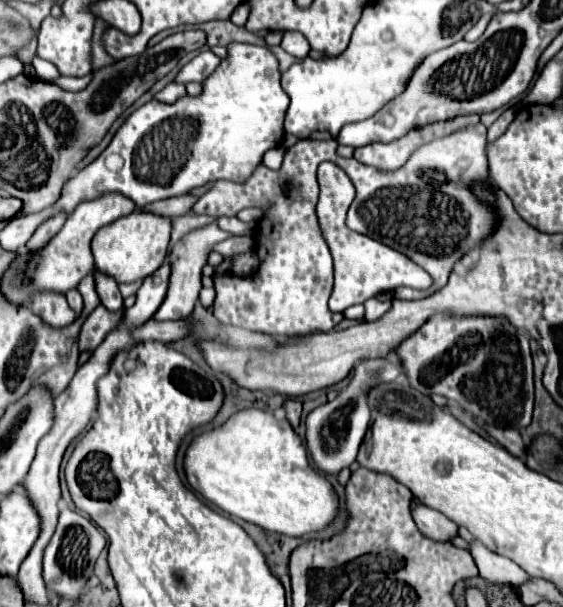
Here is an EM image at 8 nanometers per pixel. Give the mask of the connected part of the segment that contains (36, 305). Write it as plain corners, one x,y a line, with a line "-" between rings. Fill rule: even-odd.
42,291
42,295
34,295
34,299
30,299
30,309
52,327
66,327
76,319
76,313
68,307
66,297
54,295
50,291

